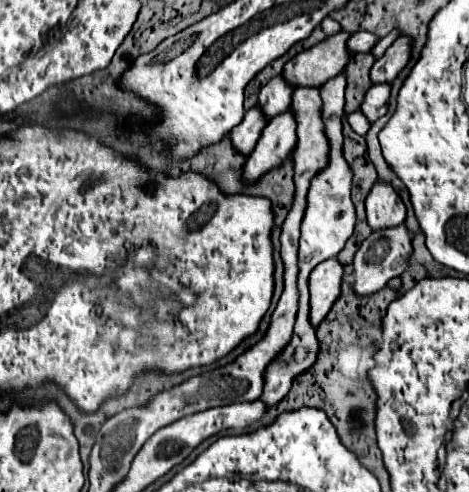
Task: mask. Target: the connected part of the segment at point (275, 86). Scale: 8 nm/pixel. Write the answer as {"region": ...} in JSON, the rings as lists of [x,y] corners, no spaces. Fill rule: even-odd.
{"region":[[[278,75],[270,79],[258,95],[258,107],[262,109],[262,115],[266,121],[270,121],[274,115],[280,115],[282,111],[288,111],[290,99],[292,99],[292,87]]]}

